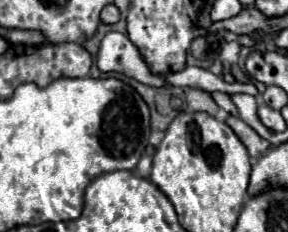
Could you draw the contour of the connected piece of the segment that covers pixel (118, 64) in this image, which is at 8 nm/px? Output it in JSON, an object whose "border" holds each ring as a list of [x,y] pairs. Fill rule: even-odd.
{"border":[[[111,31],[103,37],[99,53],[97,53],[97,65],[103,73],[117,71],[117,73],[135,77],[137,81],[145,85],[155,85],[155,87],[167,85],[161,77],[155,77],[149,71],[149,67],[141,59],[139,49],[131,43],[131,39],[125,33]]]}

